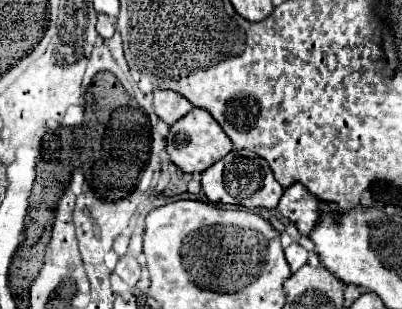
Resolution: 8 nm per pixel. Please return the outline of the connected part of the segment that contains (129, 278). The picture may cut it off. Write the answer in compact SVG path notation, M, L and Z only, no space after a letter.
M125 254L125 256L119 258L117 268L115 268L115 274L123 282L127 282L129 286L135 286L137 280L139 280L139 276L141 276L141 266L139 266L139 262L131 254Z

